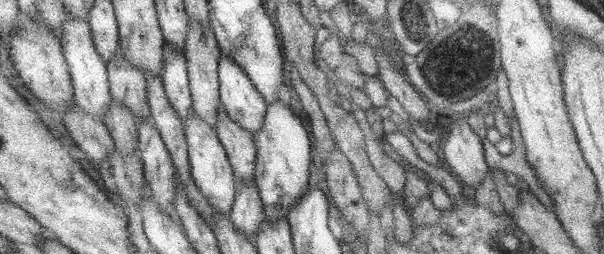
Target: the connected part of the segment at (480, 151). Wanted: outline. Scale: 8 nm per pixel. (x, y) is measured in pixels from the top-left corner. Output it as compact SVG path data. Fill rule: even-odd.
M465 115L455 116L451 132L444 143L444 159L469 193L484 182L492 168L487 165L485 147L480 135L471 127Z

